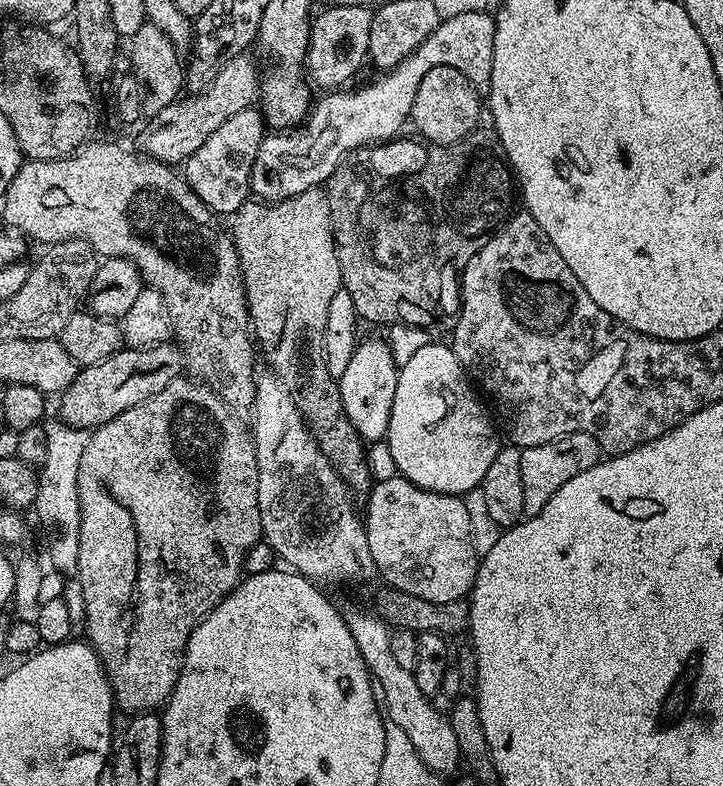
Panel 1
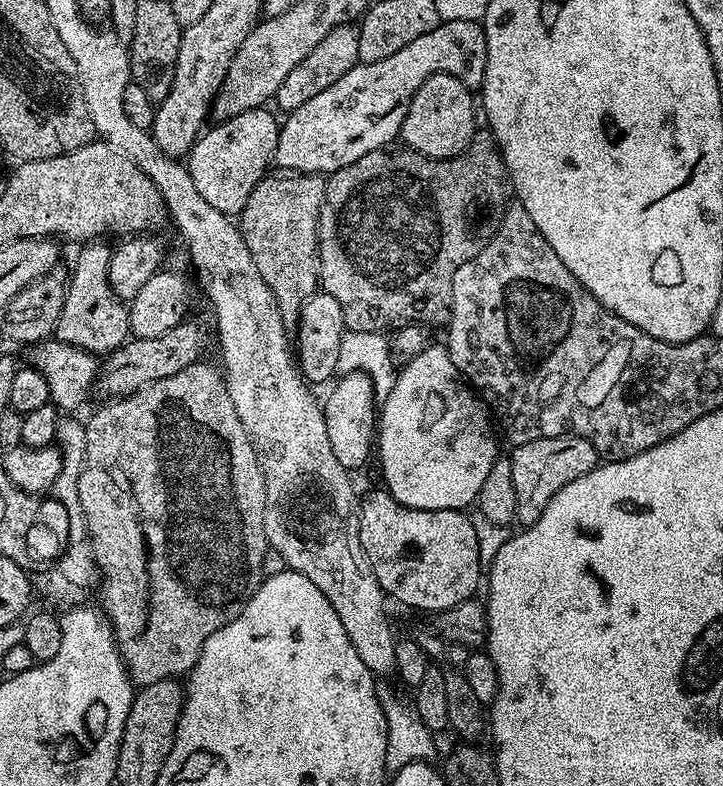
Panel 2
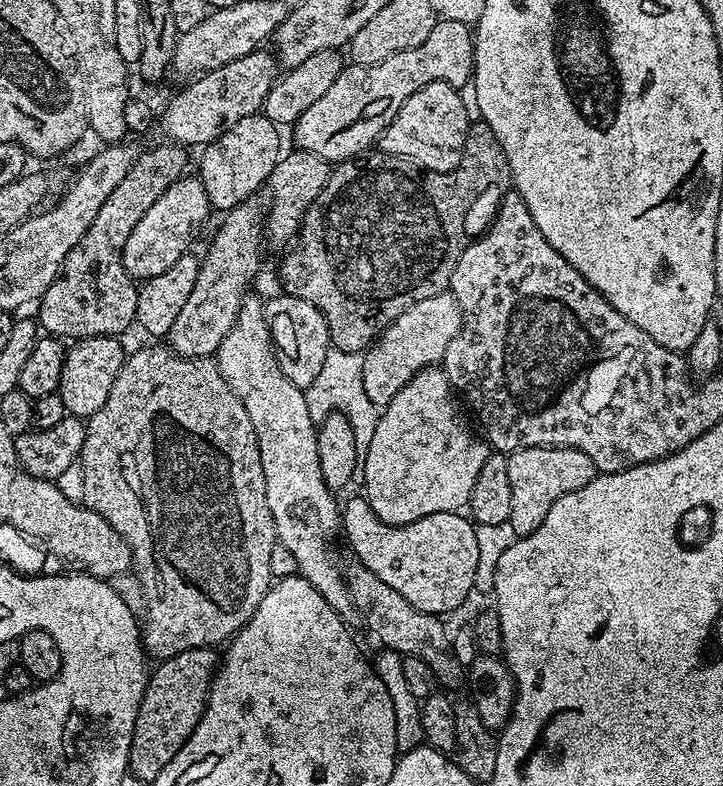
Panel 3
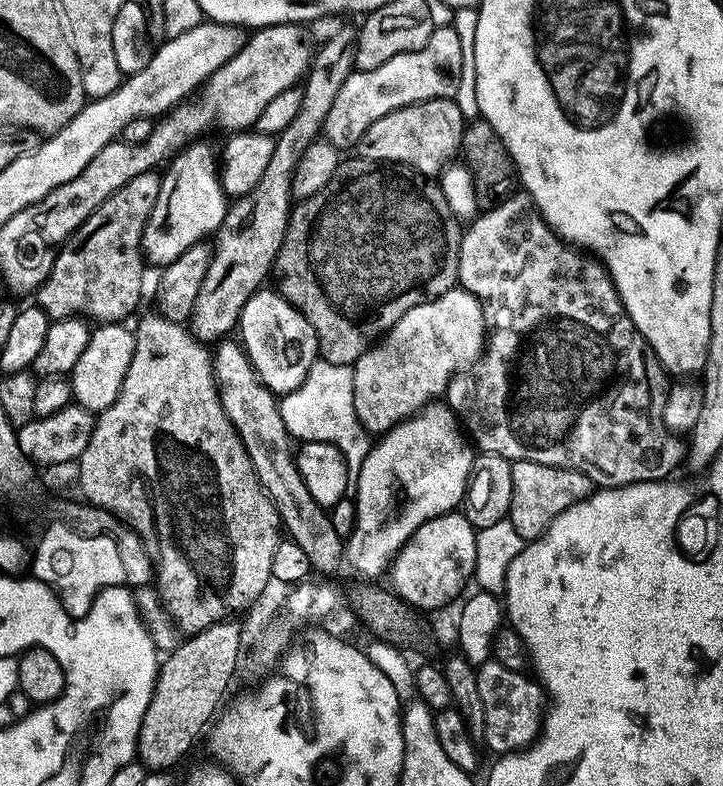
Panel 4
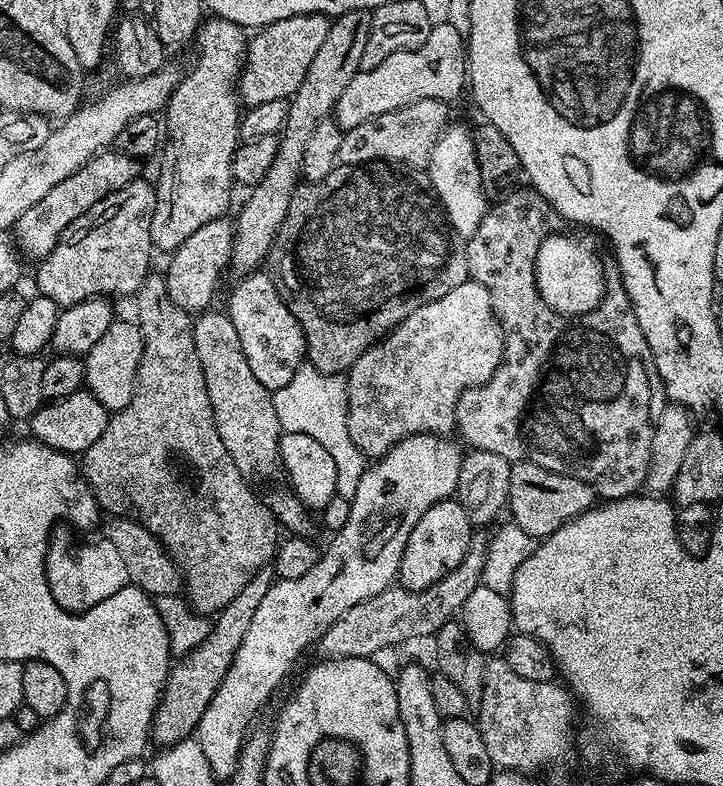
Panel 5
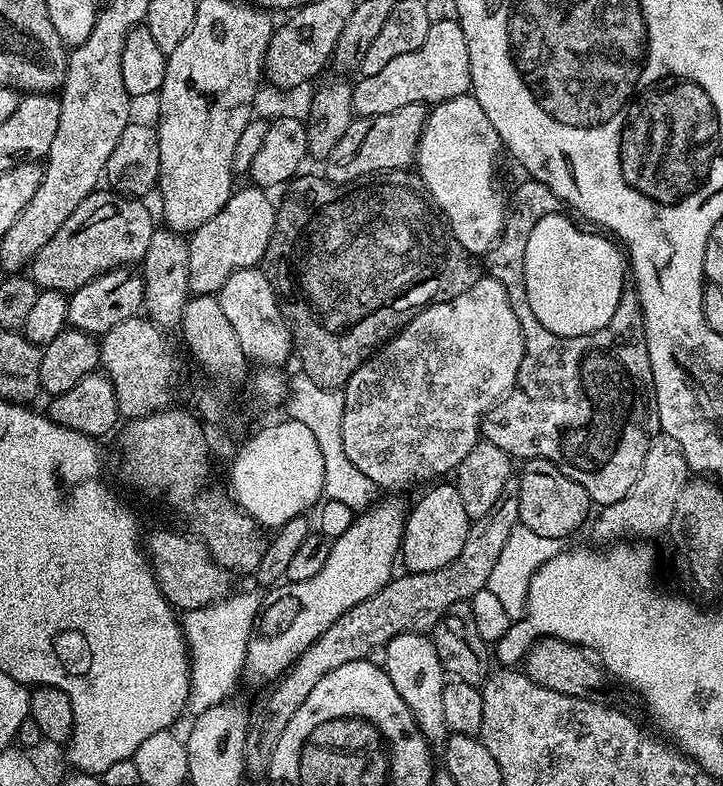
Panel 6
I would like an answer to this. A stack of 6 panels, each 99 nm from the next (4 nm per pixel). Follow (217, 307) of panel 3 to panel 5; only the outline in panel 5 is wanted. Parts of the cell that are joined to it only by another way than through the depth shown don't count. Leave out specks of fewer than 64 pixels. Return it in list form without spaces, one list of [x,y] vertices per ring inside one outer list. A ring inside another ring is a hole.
[[[355,8],[352,12],[335,17],[329,23],[322,47],[310,61],[310,70],[306,70],[302,86],[298,86],[296,93],[288,100],[288,117],[278,134],[278,154],[274,154],[274,162],[270,162],[270,170],[262,182],[251,185],[249,192],[252,193],[245,198],[240,213],[234,216],[236,237],[232,243],[231,267],[237,268],[240,274],[251,273],[267,261],[268,251],[272,249],[274,238],[282,226],[282,218],[286,218],[286,210],[290,210],[290,198],[296,185],[301,183],[306,145],[314,135],[318,122],[329,119],[335,113],[338,98],[342,98],[342,90],[350,86],[350,78],[361,71],[362,50],[366,50],[366,42],[370,39],[371,21],[372,12],[363,8]]]

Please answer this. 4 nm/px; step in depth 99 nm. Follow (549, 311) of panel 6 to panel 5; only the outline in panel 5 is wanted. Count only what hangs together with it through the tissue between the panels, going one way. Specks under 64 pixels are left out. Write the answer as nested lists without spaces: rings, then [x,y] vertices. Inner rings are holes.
[[[553,234],[543,240],[536,259],[536,285],[544,303],[550,305],[561,316],[575,318],[593,312],[604,296],[605,265],[600,265],[599,258],[582,242],[570,237]]]

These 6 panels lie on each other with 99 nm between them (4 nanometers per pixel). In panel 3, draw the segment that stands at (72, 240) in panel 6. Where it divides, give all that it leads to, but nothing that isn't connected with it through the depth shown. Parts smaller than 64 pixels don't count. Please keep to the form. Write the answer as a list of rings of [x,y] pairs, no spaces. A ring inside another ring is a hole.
[[[175,142],[163,143],[149,152],[148,149],[141,151],[134,166],[130,166],[126,178],[114,186],[114,194],[102,202],[98,218],[90,222],[90,230],[86,230],[78,246],[70,250],[53,284],[39,299],[38,324],[47,335],[68,342],[95,336],[120,338],[128,327],[133,327],[138,306],[138,288],[122,262],[126,238],[130,238],[134,226],[142,222],[142,214],[146,214],[146,210],[150,210],[150,206],[162,198],[164,191],[189,171],[189,149]]]

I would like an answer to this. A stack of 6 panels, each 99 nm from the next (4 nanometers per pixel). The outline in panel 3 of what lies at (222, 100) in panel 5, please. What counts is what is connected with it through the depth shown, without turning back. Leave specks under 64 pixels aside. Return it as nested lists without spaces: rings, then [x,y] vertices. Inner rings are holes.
[[[185,174],[178,182],[174,182],[142,214],[142,222],[134,226],[130,238],[126,238],[126,246],[122,250],[122,262],[126,270],[132,275],[133,281],[143,282],[163,274],[169,266],[174,266],[178,258],[182,258],[189,251],[192,244],[192,235],[196,227],[207,218],[210,213],[208,195],[199,178],[192,174]]]

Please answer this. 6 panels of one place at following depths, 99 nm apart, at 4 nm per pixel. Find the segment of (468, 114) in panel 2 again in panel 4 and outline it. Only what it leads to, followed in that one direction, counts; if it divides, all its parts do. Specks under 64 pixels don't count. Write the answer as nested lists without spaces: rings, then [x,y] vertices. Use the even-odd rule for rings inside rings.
[[[452,98],[423,100],[402,106],[386,118],[378,118],[358,145],[361,160],[382,160],[389,164],[409,164],[424,176],[439,177],[440,173],[457,159],[456,151],[464,140],[464,112]]]

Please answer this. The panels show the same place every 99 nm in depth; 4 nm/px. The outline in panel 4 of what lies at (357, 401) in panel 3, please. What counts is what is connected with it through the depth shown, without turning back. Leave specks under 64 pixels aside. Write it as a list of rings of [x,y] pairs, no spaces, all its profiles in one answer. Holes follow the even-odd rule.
[[[317,358],[310,366],[310,374],[298,386],[298,390],[285,392],[279,397],[282,422],[293,441],[309,444],[326,442],[333,444],[341,454],[348,467],[348,482],[354,486],[362,470],[362,462],[372,449],[373,441],[354,410],[354,374],[353,365],[335,364]]]

